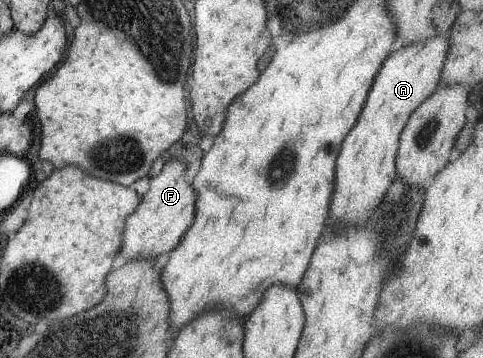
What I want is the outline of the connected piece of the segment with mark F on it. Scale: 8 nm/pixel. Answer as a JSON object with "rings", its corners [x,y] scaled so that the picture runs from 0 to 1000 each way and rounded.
{"rings":[[[358,439],[337,464],[323,494],[308,500],[308,534],[290,550],[292,567],[273,601],[263,606],[253,668],[253,709],[267,723],[325,723],[362,696],[379,656],[402,623],[408,545],[395,514],[383,503],[387,464],[379,441]]]}

